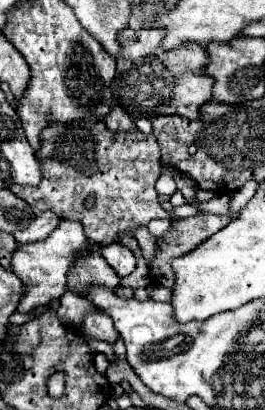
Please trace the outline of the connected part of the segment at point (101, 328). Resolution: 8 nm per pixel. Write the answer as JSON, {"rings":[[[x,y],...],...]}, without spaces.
{"rings":[[[87,314],[83,324],[81,324],[81,330],[91,336],[91,338],[97,338],[97,340],[103,340],[111,346],[115,346],[117,338],[119,338],[119,332],[115,330],[113,326],[113,320],[107,316],[107,314]]]}

